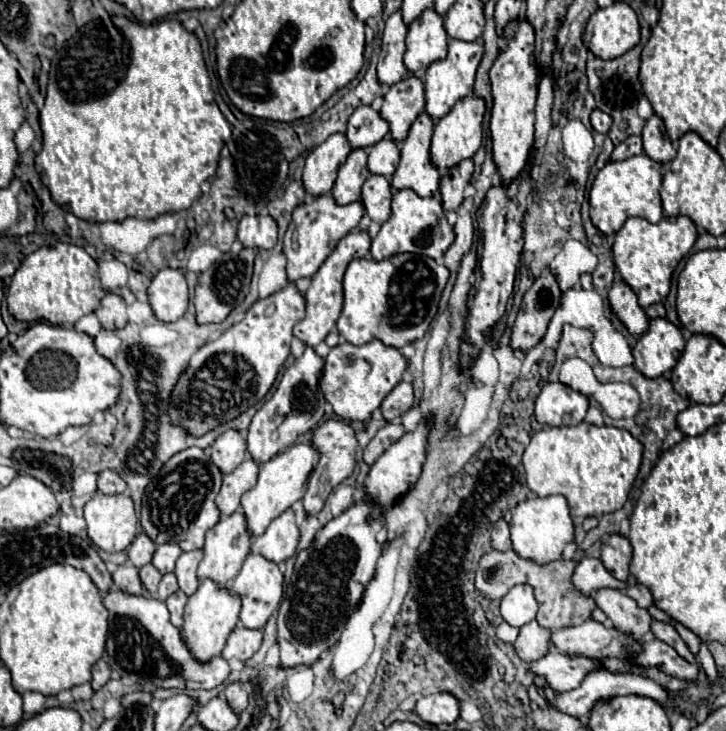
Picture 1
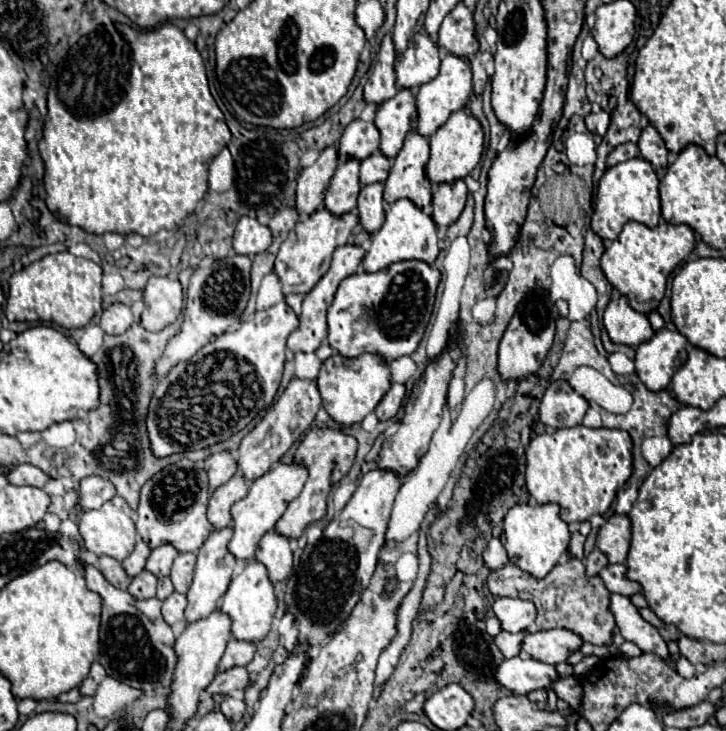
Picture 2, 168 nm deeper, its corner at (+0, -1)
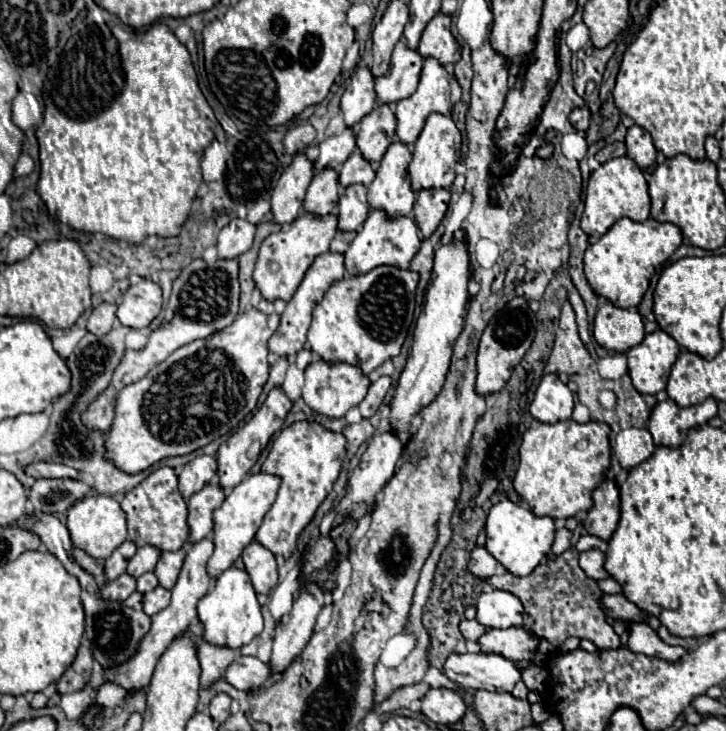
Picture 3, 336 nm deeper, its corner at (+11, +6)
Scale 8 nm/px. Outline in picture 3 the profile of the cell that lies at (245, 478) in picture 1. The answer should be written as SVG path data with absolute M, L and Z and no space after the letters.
M206 485L202 491L194 493L188 501L188 545L194 545L208 535L212 535L212 513L224 501L224 491L220 485Z

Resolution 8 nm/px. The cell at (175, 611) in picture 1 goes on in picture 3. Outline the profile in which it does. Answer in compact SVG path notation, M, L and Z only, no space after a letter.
M156 587L154 591L144 593L144 599L142 599L144 613L154 615L154 613L162 611L168 605L168 601L170 601L170 591L164 589L164 587Z

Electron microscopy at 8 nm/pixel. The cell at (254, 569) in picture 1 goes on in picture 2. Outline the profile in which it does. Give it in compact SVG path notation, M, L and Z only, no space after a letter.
M249 560L243 568L243 572L239 572L225 596L223 596L223 604L221 604L221 610L225 614L231 616L233 620L233 626L231 626L231 634L237 638L237 640L251 640L251 642L259 642L261 638L267 636L269 628L271 628L271 620L273 620L273 614L277 610L277 598L275 598L275 590L273 590L273 584L269 580L269 574L267 574L267 568L257 562L257 560Z

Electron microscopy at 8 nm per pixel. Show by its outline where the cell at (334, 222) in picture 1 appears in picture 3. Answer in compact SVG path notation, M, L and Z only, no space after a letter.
M300 213L300 217L286 225L282 231L272 233L264 245L260 247L254 269L254 283L260 289L262 297L266 301L274 301L274 299L282 299L282 301L290 301L294 291L298 289L300 281L304 279L306 269L310 267L310 263L328 251L330 241L334 237L334 233L338 231L338 219L334 215L324 215L324 217L316 217L312 213Z

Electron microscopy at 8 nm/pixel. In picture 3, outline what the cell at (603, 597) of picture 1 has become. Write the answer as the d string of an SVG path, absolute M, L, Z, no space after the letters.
M632 623L630 625L630 639L628 639L628 649L634 653L642 653L648 657L660 657L664 661L676 661L680 659L686 649L682 647L670 647L666 645L656 631L646 625L646 623Z

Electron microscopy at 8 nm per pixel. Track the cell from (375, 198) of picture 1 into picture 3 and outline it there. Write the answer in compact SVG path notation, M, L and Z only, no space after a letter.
M348 185L338 201L338 229L356 231L368 217L368 201L364 185Z

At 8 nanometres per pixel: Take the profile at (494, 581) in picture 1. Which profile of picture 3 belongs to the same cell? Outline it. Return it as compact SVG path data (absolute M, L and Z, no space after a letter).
M564 551L558 557L544 559L526 577L514 577L512 573L504 573L504 575L490 577L488 583L496 589L514 593L524 605L524 627L532 635L552 643L556 649L568 637L590 639L598 649L620 649L622 647L620 637L606 623L606 615L598 605L602 597L598 583L580 569L578 557L574 551Z

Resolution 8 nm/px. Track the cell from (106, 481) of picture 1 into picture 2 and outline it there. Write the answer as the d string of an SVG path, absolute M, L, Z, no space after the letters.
M89 476L79 482L79 492L81 492L79 496L81 508L89 510L89 508L99 508L107 500L111 500L115 496L115 486L101 476Z

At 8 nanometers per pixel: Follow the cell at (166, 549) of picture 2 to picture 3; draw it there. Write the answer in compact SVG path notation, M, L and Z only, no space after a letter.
M150 545L138 547L136 555L134 555L134 557L130 559L130 563L128 563L128 573L130 573L132 577L140 577L142 573L154 571L158 557L160 557L160 551L158 551L156 547L150 547Z

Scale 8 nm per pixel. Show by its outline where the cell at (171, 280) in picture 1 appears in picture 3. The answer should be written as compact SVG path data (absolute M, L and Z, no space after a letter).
M142 279L140 283L128 287L116 309L116 317L126 327L142 329L152 323L152 319L160 313L160 307L162 307L160 285L150 279Z

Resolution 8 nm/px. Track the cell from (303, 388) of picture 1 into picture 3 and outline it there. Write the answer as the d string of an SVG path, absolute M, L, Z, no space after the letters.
M274 387L274 389L268 393L268 397L266 397L266 401L262 403L262 407L252 415L252 419L250 419L244 427L240 427L232 437L228 437L228 441L224 441L224 443L220 445L220 449L218 449L218 453L216 453L216 461L218 461L218 485L220 485L224 491L236 487L236 485L244 479L244 475L250 471L250 467L258 461L262 449L268 445L270 437L272 437L278 429L282 429L284 419L286 419L286 415L288 415L290 407L292 407L292 401L282 393L280 387Z

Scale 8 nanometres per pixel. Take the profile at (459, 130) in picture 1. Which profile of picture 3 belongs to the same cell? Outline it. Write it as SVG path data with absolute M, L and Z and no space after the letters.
M432 113L426 119L426 125L424 125L418 141L414 143L414 149L412 149L412 161L408 165L408 175L410 175L412 191L450 189L450 185L452 185L452 181L456 177L454 163L458 161L460 145L462 145L462 135L456 129L452 117L444 117L440 113Z

